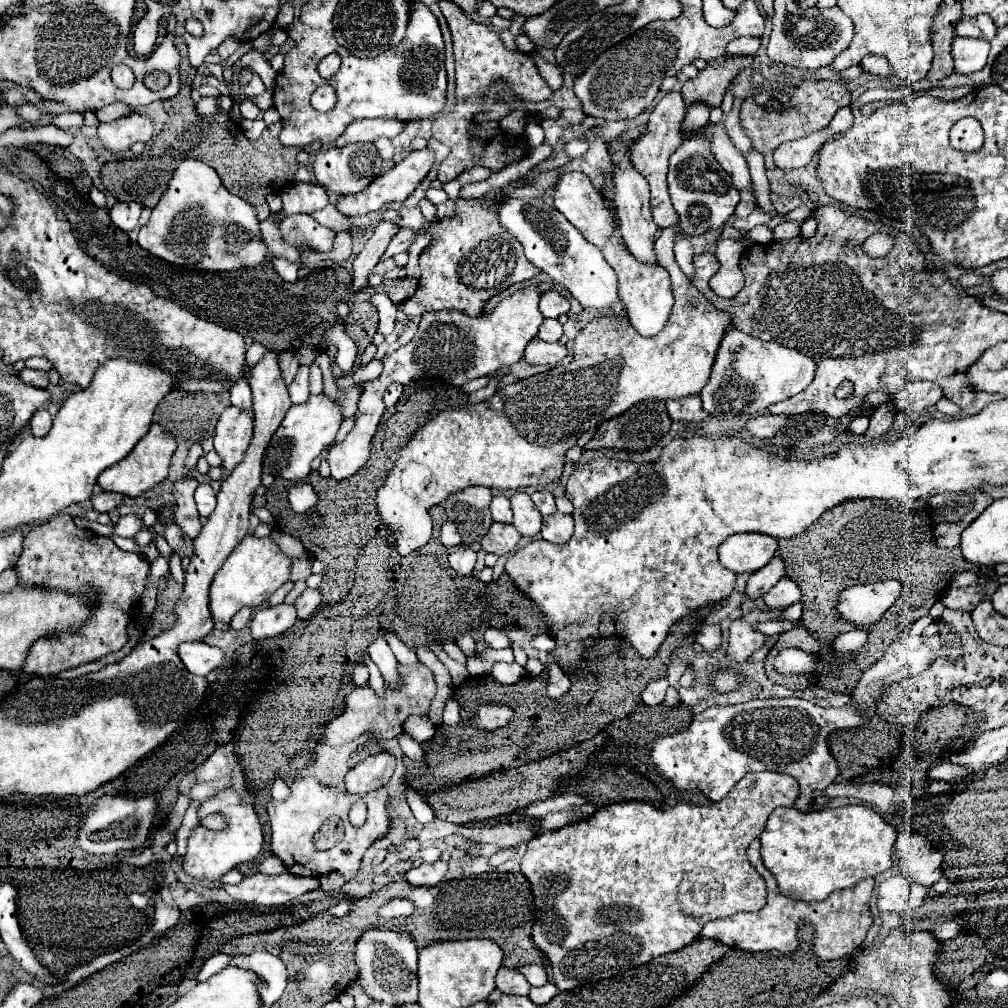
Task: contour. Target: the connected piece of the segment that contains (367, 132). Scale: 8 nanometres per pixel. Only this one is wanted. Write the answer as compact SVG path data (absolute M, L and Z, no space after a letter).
M375 118L375 120L355 120L351 126L343 132L343 136L337 140L337 146L353 144L353 142L375 142L377 138L395 138L405 124L399 124L399 120L387 120L387 118Z

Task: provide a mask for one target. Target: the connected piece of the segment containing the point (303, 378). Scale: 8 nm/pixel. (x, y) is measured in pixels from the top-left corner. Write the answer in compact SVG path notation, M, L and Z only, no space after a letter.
M299 366L299 372L296 373L292 384L288 386L288 392L292 404L303 404L303 402L307 402L307 396L309 396L308 366Z

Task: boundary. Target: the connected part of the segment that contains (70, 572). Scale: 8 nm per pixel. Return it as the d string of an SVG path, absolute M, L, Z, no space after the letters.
M59 514L25 536L23 554L15 568L19 574L19 584L25 586L55 586L65 592L99 590L101 594L101 604L95 610L97 614L85 628L81 628L81 632L63 634L33 644L23 666L27 674L51 678L57 672L99 660L101 656L121 650L127 644L127 624L135 614L135 602L143 592L145 576L149 572L149 562L145 558L133 552L123 552L113 540L81 530L75 526L69 514Z

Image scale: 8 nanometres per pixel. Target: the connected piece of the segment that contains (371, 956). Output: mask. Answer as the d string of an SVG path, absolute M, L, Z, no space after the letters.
M371 928L357 940L355 960L359 966L359 982L371 998L391 1006L417 1002L417 946L411 936L395 930Z

